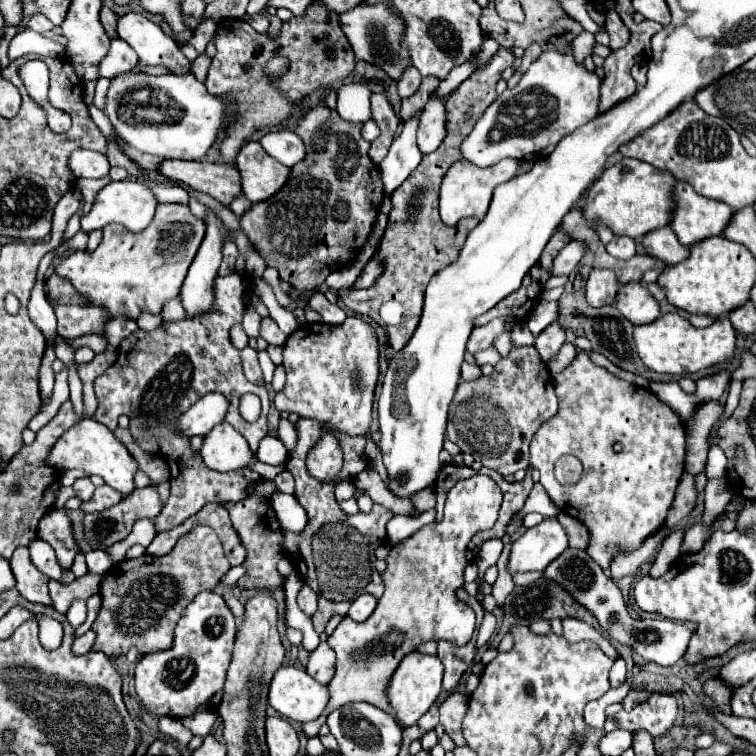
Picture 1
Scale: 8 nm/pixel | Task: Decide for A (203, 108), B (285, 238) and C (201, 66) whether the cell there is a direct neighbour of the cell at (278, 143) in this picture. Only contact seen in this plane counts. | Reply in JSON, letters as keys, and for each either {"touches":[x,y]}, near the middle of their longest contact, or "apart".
{"A":"apart","B":{"touches":[304,148]},"C":"apart"}

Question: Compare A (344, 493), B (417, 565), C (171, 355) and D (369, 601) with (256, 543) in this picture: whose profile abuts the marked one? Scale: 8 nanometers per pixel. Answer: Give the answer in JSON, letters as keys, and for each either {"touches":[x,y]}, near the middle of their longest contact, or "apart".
{"A":"apart","B":"apart","C":{"touches":[246,497]},"D":"apart"}

